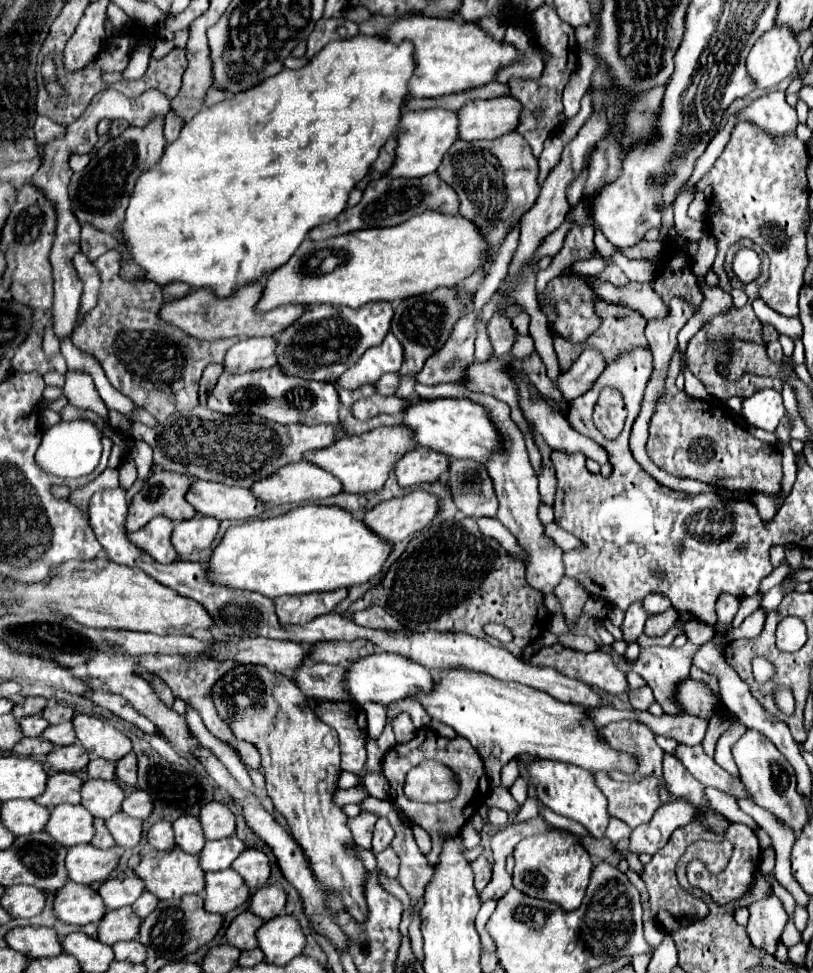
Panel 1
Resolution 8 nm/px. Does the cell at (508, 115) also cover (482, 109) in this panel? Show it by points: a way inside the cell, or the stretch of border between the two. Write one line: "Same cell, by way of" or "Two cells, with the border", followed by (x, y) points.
Same cell, by way of (495, 115)

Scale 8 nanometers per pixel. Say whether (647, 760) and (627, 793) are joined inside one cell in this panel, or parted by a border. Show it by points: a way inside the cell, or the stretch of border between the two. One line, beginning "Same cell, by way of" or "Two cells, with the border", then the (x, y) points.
Two cells, with the border (608, 773), (617, 782), (628, 781), (629, 783), (638, 783), (649, 775), (655, 775), (658, 779), (661, 803), (663, 805)

